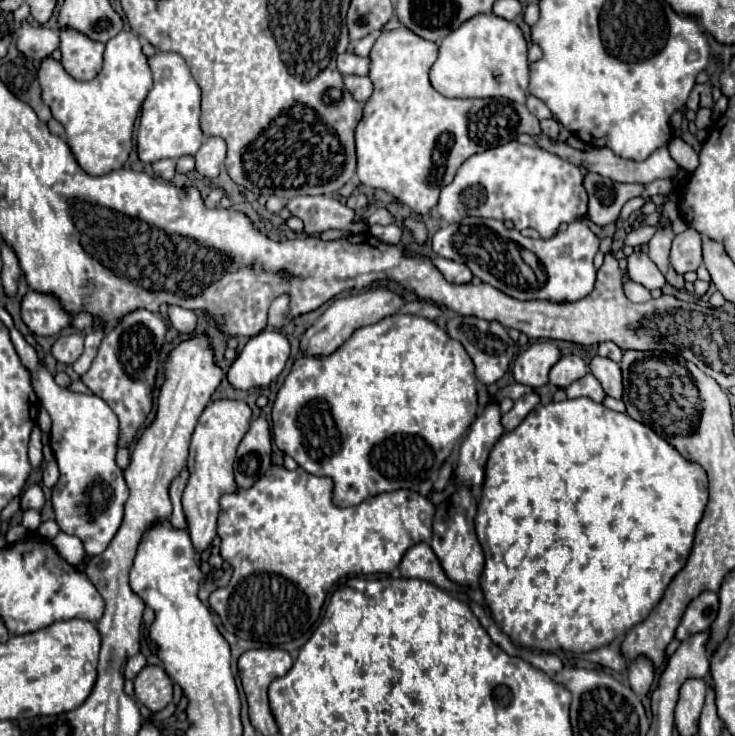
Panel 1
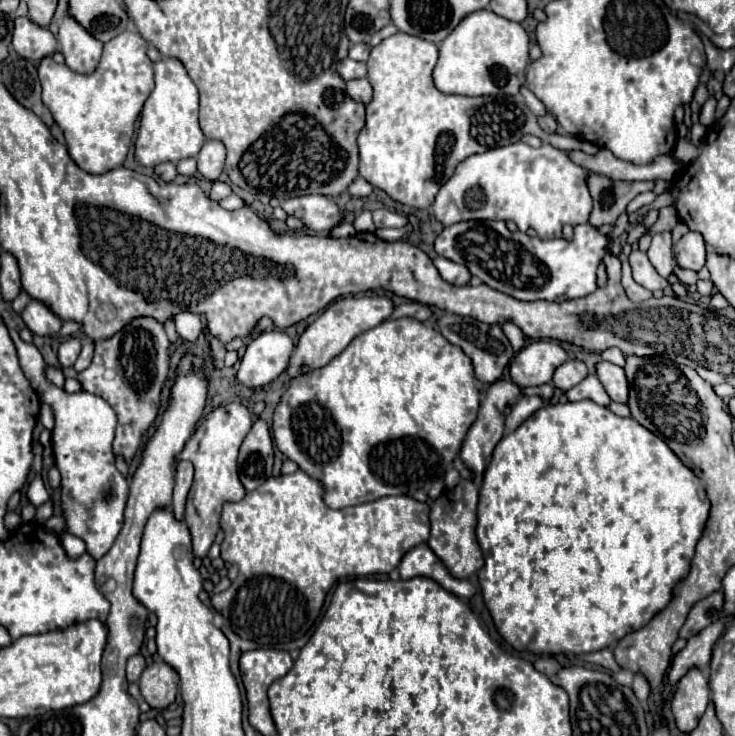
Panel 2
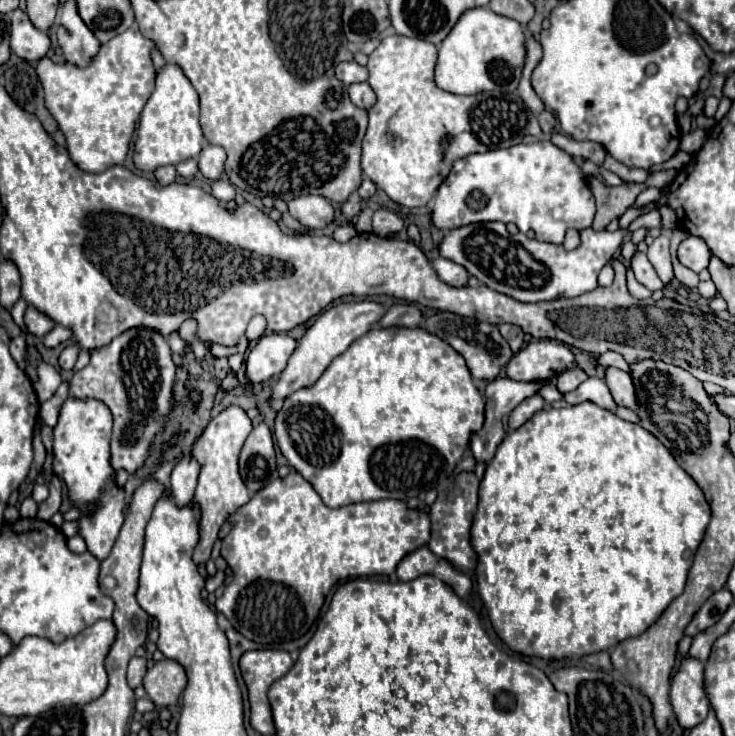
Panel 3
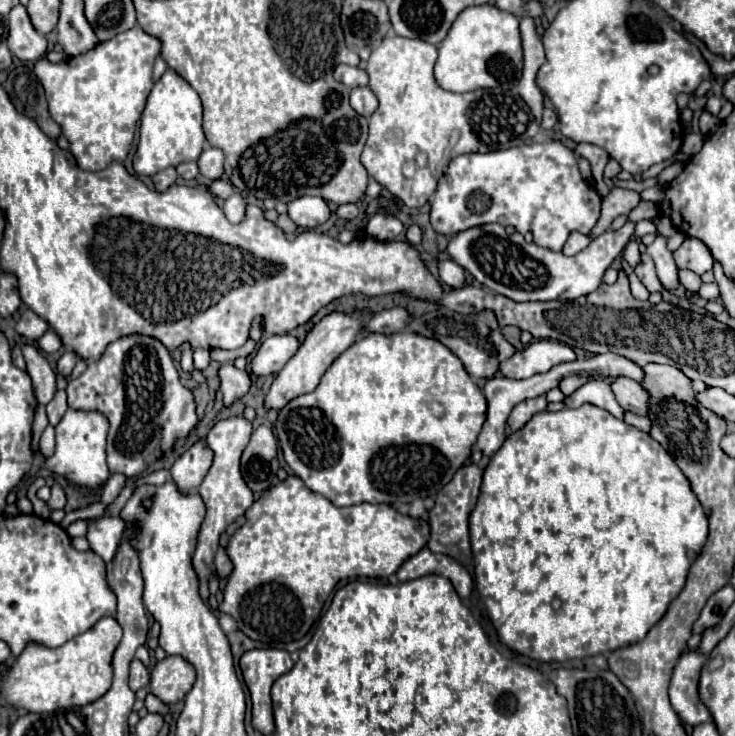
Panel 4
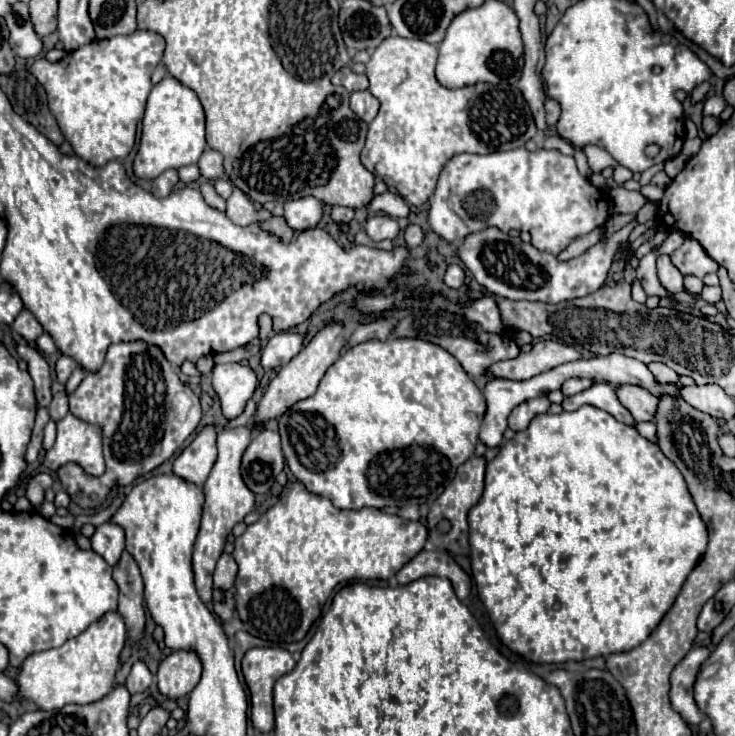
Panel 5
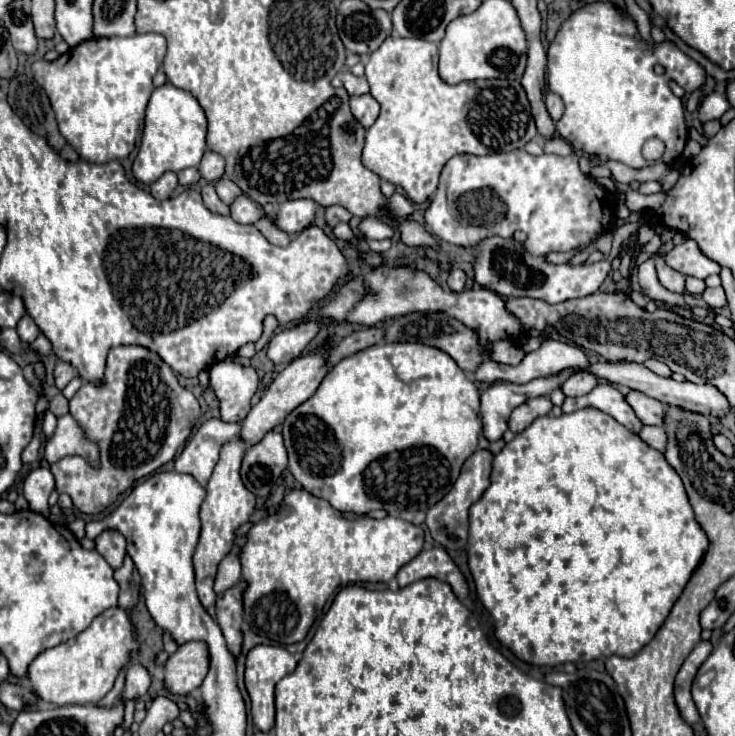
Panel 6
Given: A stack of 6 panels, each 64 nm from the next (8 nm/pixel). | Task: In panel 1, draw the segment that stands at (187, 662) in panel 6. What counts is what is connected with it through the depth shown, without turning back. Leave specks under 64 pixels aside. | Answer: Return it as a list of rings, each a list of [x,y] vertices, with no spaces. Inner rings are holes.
[[[146,666],[134,680],[136,698],[152,712],[166,708],[172,702],[174,682],[162,666]]]

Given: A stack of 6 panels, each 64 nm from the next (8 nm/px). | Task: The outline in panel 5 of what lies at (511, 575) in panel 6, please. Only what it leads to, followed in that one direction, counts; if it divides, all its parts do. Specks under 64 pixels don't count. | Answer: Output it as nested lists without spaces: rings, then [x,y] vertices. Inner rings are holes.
[[[582,406],[574,412],[560,414],[546,412],[536,416],[526,430],[516,432],[514,438],[500,448],[498,456],[488,462],[486,488],[480,502],[468,512],[468,525],[472,576],[480,600],[484,602],[490,620],[494,622],[496,634],[512,652],[536,664],[562,664],[568,660],[580,662],[596,656],[628,652],[640,646],[666,616],[676,596],[680,594],[682,584],[700,562],[708,546],[706,526],[700,520],[696,506],[692,504],[692,496],[684,478],[680,476],[680,470],[662,454],[656,444],[642,438],[636,428],[618,422],[614,416],[596,406]]]

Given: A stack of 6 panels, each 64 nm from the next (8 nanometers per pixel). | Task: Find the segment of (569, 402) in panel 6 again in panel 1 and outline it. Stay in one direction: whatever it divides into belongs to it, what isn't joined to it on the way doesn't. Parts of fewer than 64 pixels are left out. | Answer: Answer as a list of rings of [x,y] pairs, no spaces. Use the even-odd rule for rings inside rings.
[[[586,374],[584,378],[572,382],[572,384],[566,388],[566,394],[568,394],[568,398],[588,396],[588,398],[592,398],[594,402],[604,402],[604,398],[606,398],[606,394],[604,394],[600,382],[594,378],[594,374]]]

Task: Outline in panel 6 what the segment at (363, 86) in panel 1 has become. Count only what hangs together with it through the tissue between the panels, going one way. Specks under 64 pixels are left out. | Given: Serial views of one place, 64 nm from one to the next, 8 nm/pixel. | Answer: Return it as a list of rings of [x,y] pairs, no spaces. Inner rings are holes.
[[[370,94],[352,96],[350,98],[350,110],[352,110],[354,120],[360,122],[368,130],[376,122],[376,118],[380,114],[380,104]]]

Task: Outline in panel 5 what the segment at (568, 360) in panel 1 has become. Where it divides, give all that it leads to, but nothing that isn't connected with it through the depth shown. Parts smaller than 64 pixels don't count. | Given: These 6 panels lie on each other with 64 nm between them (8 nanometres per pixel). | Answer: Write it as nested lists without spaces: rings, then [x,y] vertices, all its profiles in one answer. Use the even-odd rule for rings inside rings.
[[[570,378],[562,384],[562,394],[564,396],[574,396],[574,394],[580,394],[584,392],[586,388],[590,388],[594,382],[588,380],[588,378]]]

